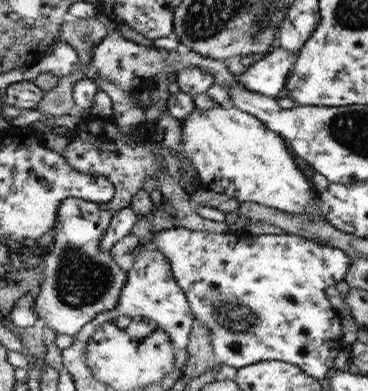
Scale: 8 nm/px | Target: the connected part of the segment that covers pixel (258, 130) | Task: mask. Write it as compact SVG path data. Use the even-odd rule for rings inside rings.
M228 105L210 110L194 107L187 118L180 119L181 150L199 173L204 189L226 194L240 201L255 202L294 216L320 214L320 199L296 167L284 139L255 115Z

